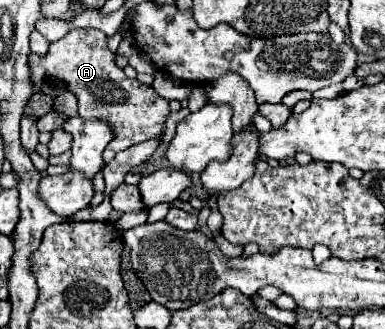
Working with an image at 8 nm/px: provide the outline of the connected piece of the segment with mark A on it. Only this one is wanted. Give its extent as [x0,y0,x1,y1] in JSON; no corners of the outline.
[29,29,171,163]

